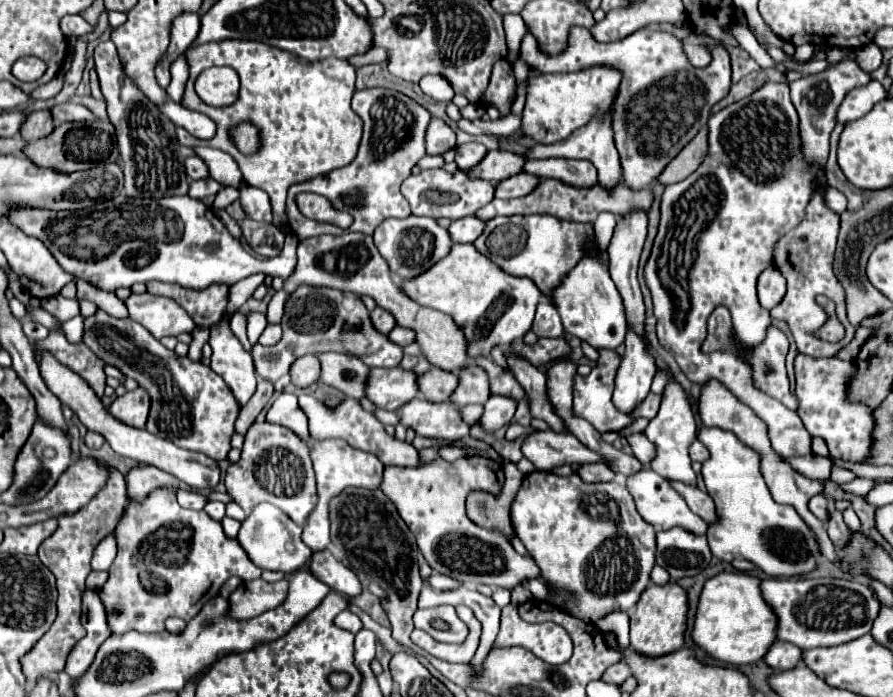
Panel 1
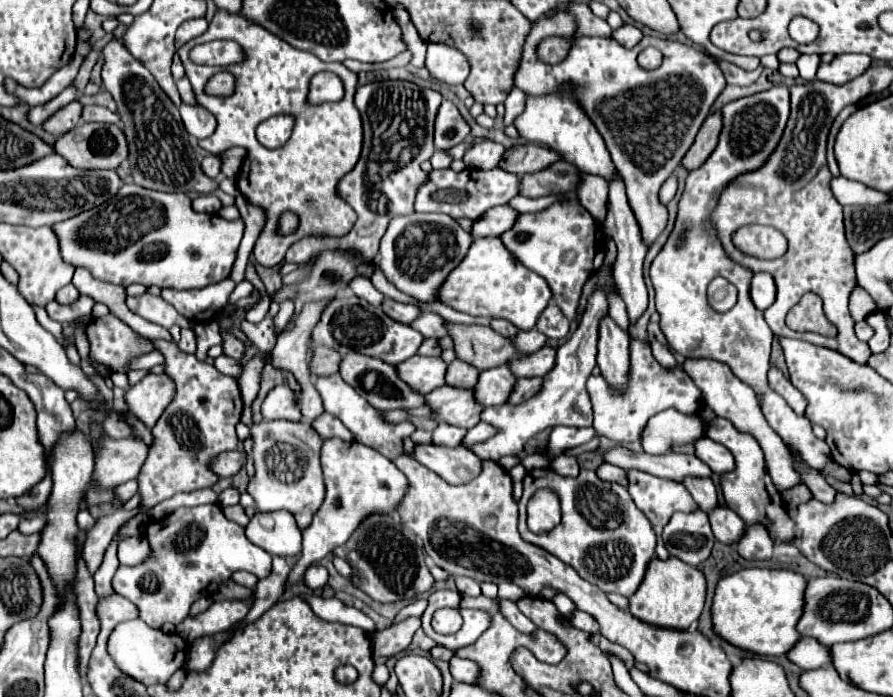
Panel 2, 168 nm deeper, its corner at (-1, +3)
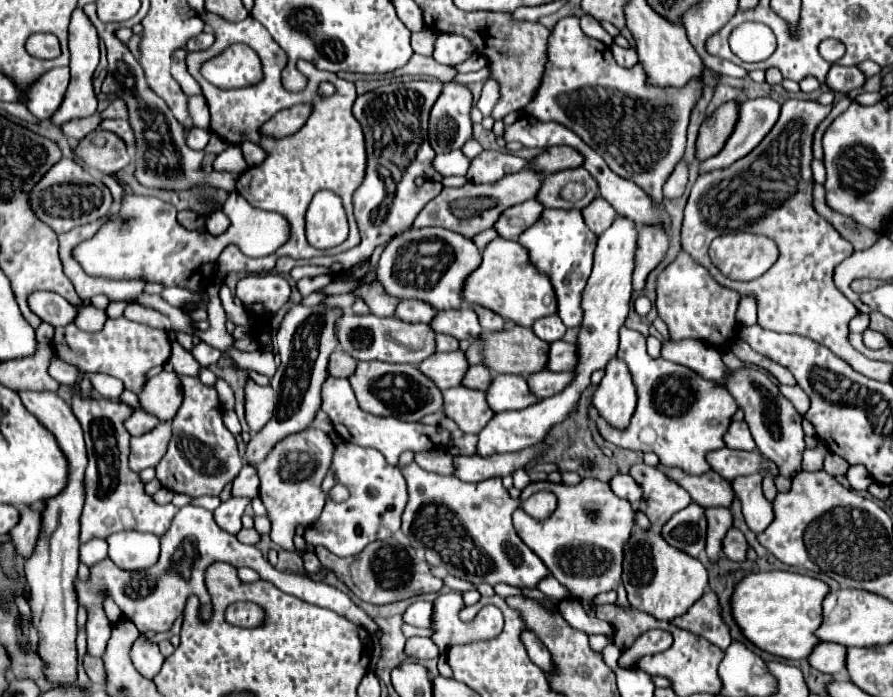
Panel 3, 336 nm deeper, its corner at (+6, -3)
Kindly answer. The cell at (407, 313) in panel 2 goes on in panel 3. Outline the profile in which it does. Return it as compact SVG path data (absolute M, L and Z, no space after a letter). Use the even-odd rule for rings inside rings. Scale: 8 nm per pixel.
M405 299L397 307L397 317L409 323L419 323L419 321L431 323L435 315L437 315L437 309L421 299Z

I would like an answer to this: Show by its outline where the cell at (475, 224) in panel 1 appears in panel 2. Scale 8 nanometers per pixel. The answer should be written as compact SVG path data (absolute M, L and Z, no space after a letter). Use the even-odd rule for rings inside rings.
M500 205L494 209L488 209L478 221L472 223L472 237L498 237L500 233L508 231L514 221L516 221L518 213L508 207L508 205Z

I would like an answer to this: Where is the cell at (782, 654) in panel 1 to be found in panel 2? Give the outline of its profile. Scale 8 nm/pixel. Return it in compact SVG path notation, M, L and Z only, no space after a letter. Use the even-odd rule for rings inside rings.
M800 637L798 643L786 653L786 657L800 669L818 669L818 667L830 665L828 647L820 645L812 637Z

